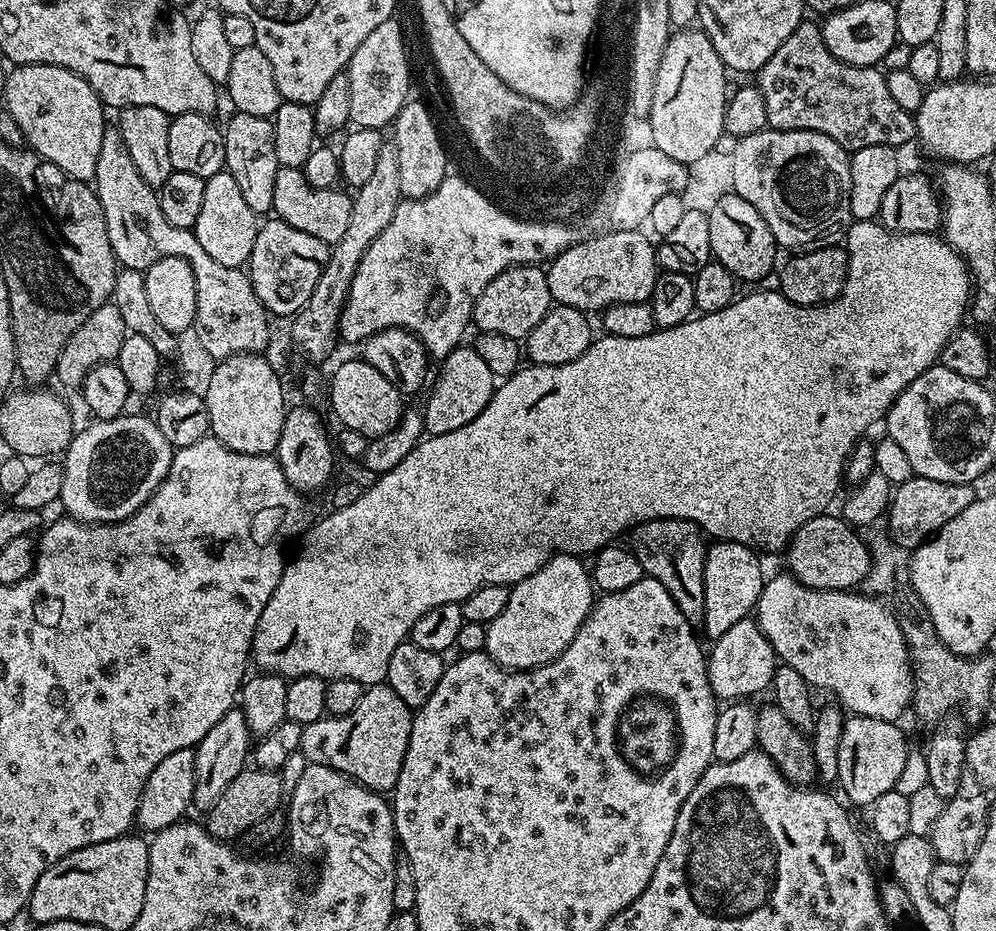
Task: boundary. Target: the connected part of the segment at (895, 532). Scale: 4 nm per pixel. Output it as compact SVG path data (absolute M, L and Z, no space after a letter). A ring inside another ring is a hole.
M913 474L906 482L895 485L892 502L888 506L886 521L888 531L901 548L915 550L925 540L936 535L950 518L958 518L966 506L970 506L978 499L972 484L955 484L954 482L934 482L934 478L922 478Z

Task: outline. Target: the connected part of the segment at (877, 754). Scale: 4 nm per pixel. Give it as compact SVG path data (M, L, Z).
M849 715L844 721L842 746L838 746L838 774L836 780L848 795L847 803L870 806L882 794L893 791L906 763L910 743L899 723L882 718Z

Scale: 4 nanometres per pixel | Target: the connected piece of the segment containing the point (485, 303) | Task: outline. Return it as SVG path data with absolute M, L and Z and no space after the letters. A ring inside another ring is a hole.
M518 264L498 274L486 286L486 290L482 290L472 311L472 324L481 332L506 334L506 338L523 342L528 339L530 330L534 330L534 326L546 318L553 304L545 269L535 264Z

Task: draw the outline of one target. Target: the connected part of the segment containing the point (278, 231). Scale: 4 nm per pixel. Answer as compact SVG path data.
M268 218L259 225L254 238L254 250L250 254L246 271L252 279L254 294L262 302L262 306L273 317L291 318L310 302L310 294L314 294L314 286L318 286L318 278L322 278L322 270L328 261L330 245L322 242L322 238L314 238L303 230L294 230L284 220Z

